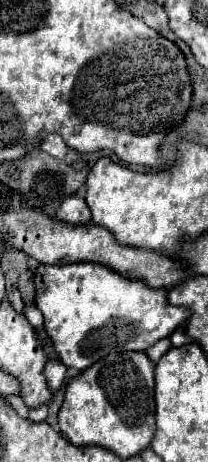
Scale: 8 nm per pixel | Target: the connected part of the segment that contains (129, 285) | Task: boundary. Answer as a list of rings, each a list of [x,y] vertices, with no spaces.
[[[94,262],[62,264],[62,266],[40,264],[34,272],[34,286],[36,286],[34,302],[44,316],[44,326],[54,342],[54,350],[68,368],[76,370],[86,370],[88,366],[92,366],[94,362],[112,352],[124,352],[124,350],[144,352],[154,342],[172,336],[172,332],[192,316],[188,308],[168,304],[168,290],[150,290],[146,282],[118,278],[114,270],[106,270],[106,266],[94,266]]]

